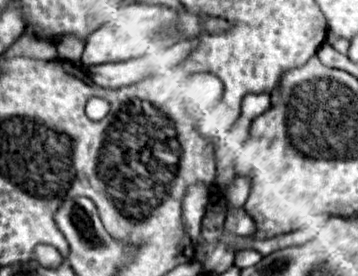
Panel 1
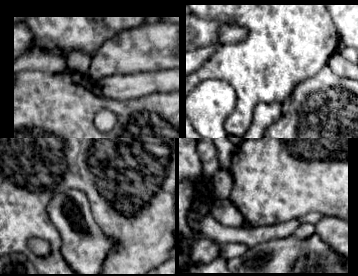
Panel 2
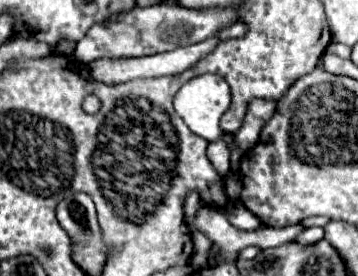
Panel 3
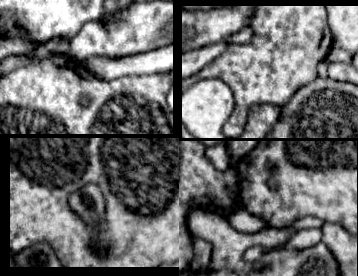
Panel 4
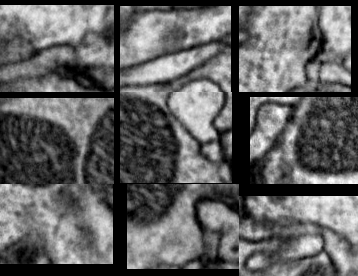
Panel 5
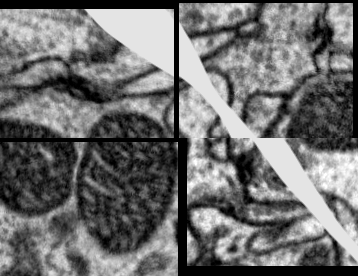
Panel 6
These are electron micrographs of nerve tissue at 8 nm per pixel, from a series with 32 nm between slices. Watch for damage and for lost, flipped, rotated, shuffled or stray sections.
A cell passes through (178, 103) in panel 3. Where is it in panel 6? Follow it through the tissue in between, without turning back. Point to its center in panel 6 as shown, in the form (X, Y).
(198, 106)

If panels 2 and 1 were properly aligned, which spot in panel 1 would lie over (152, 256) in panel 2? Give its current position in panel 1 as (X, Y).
(162, 264)

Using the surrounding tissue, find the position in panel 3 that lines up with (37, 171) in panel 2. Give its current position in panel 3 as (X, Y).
(42, 174)

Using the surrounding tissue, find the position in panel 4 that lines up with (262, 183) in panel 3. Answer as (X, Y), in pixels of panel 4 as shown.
(260, 186)

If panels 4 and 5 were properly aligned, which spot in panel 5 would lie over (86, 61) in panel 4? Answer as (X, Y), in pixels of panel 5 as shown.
(87, 70)

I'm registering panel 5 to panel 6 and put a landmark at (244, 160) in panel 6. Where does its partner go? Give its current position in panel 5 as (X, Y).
(255, 167)

